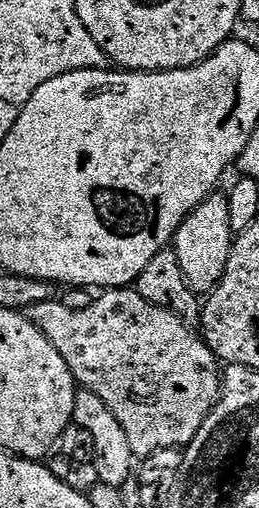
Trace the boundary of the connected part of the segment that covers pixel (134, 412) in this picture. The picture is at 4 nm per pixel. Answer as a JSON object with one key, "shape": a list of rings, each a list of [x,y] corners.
{"shape":[[[135,288],[101,292],[86,311],[70,311],[70,307],[58,299],[34,303],[26,310],[26,316],[46,339],[50,339],[58,355],[66,359],[66,367],[70,367],[77,382],[110,407],[114,419],[118,419],[122,431],[126,431],[133,458],[143,459],[154,451],[187,447],[220,400],[222,365],[216,354],[170,310],[142,299]]]}

